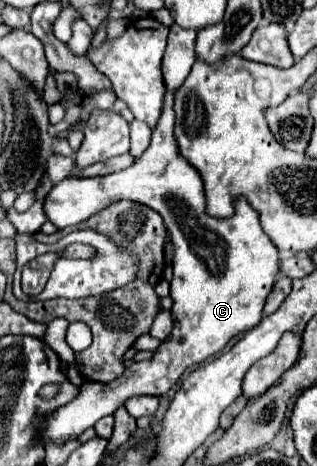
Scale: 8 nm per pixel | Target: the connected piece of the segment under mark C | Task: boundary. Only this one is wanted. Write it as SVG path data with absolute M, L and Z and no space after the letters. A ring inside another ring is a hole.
M178 25L170 27L168 47L162 61L162 73L168 93L162 119L158 121L152 133L150 147L142 153L142 157L128 169L110 173L106 177L66 177L56 183L46 195L46 217L58 229L82 223L96 211L120 199L138 201L162 215L164 225L170 233L170 241L174 245L174 279L170 281L170 297L174 299L174 331L154 353L152 361L134 363L118 379L106 385L86 381L74 401L50 413L46 427L42 427L42 447L46 447L48 441L52 441L54 445L64 445L72 437L78 439L102 417L114 415L114 411L134 395L166 395L188 367L220 353L232 337L256 327L262 321L266 297L274 289L276 277L280 275L278 249L262 231L258 213L250 207L250 203L238 197L234 199L234 215L230 219L214 219L206 213L202 175L198 175L198 169L190 167L190 163L180 157L178 143L174 139L172 91L184 83L196 61L194 39L196 31Z

